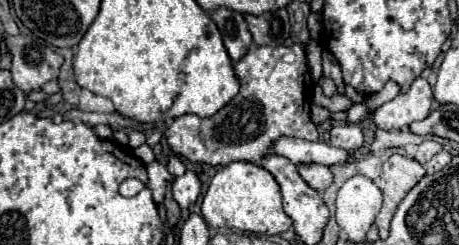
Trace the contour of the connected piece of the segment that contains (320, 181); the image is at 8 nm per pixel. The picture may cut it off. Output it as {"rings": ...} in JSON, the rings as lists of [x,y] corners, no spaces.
{"rings":[[[300,164],[298,172],[308,182],[308,186],[318,190],[320,194],[332,184],[332,172],[330,172],[328,166],[322,166],[322,164]]]}

